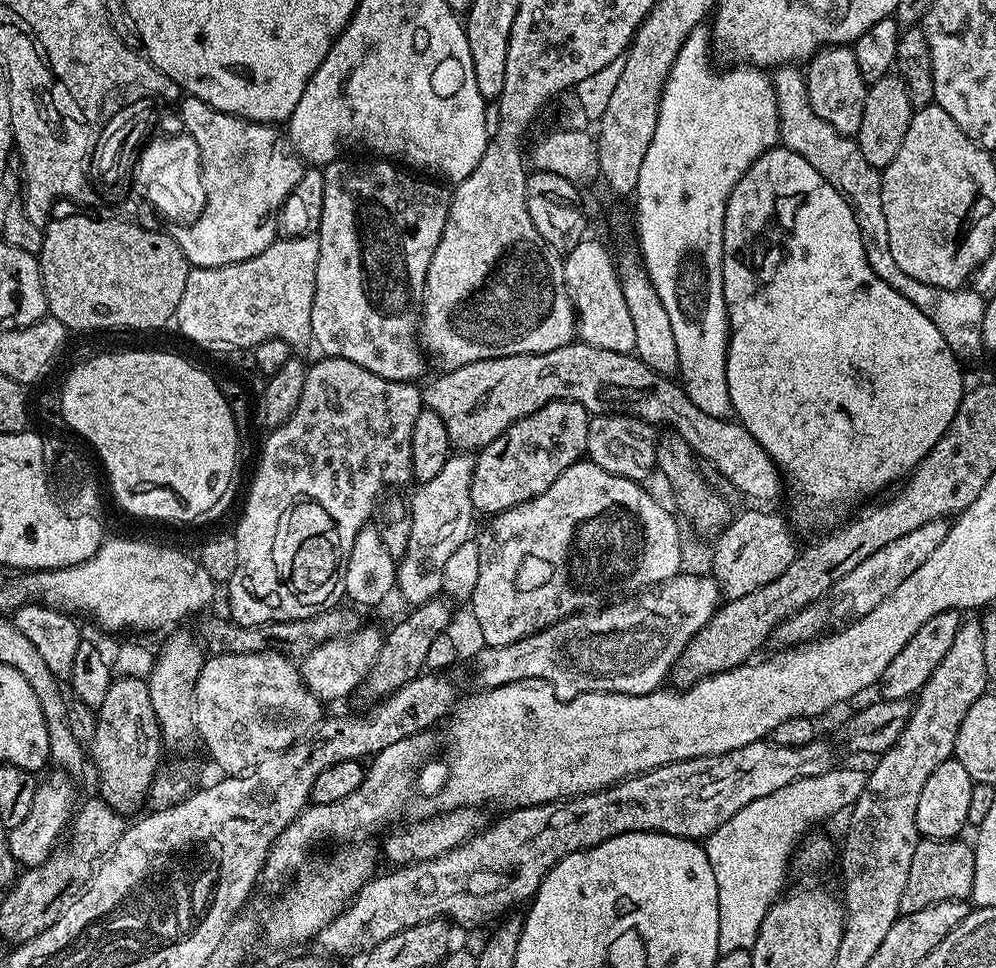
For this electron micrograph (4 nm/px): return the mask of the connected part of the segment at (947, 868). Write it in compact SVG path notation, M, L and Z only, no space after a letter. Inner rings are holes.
M964 838L955 840L921 839L910 862L910 875L906 878L906 890L902 890L901 913L917 912L928 904L947 900L967 901L974 886L974 858L976 849Z

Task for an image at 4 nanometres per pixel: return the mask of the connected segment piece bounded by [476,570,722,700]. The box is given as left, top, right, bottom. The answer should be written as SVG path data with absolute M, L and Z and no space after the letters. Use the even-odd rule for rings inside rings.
M681 571L673 580L627 598L620 598L609 608L597 612L581 610L558 622L539 628L534 634L506 646L481 647L476 656L476 680L481 689L497 688L506 682L519 680L541 680L550 685L563 700L573 700L578 694L591 692L617 692L631 696L645 696L657 691L663 680L669 679L676 659L682 650L717 612L722 600L719 584L711 575L699 576L696 572Z

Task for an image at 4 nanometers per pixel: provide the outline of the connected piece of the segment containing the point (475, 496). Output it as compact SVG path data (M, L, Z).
M551 400L546 406L534 410L526 418L514 422L494 442L479 449L474 466L474 478L470 482L470 498L473 509L477 513L495 514L505 512L522 502L534 499L542 494L566 469L574 466L587 453L586 438L588 437L588 421L590 413L578 402L569 400Z

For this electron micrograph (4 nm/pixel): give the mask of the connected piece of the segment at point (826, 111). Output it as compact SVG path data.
M829 44L820 49L806 64L808 97L810 106L822 122L830 122L834 130L843 136L855 137L858 126L862 126L862 110L866 107L868 85L858 70L855 47L847 44Z

